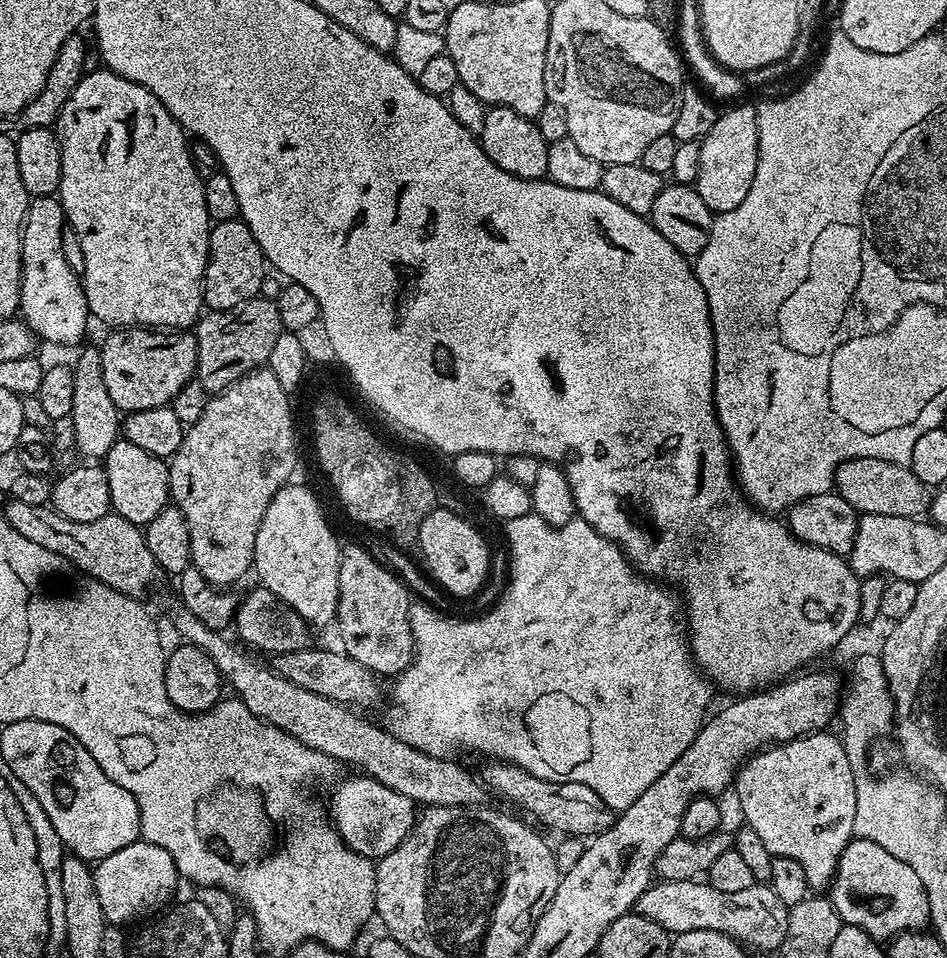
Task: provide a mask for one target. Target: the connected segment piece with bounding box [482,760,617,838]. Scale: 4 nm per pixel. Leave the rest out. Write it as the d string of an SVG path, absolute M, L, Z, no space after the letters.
M492 760L485 764L488 765L484 768L482 780L491 795L493 792L494 795L517 804L522 811L533 816L531 819L537 825L545 824L546 827L560 832L556 834L591 838L602 834L616 820L617 813L610 806L606 806L606 802L602 802L602 798L598 798L598 794L594 794L590 786L582 782L546 782L502 760Z

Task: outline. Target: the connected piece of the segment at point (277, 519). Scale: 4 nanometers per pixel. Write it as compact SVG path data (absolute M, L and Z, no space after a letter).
M289 482L274 494L262 526L258 526L258 538L254 542L252 562L254 572L260 575L259 583L269 588L286 606L290 606L310 626L316 624L331 625L338 610L338 566L340 565L341 541L336 541L324 512L320 509L320 500L308 488L297 482Z

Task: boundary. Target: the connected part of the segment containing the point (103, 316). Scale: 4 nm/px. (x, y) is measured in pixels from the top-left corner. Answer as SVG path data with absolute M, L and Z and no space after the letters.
M100 67L94 74L84 74L84 77L78 82L78 86L74 86L74 90L70 94L70 98L66 98L66 106L62 106L60 111L60 119L58 121L58 135L60 138L60 149L62 150L62 178L60 179L60 190L58 199L67 227L74 230L74 234L78 234L78 242L82 242L82 258L84 259L84 271L82 273L82 283L84 293L86 294L86 302L88 303L88 311L93 317L96 316L104 324L112 324L113 329L118 328L154 328L157 330L188 330L195 325L196 321L202 315L202 305L204 304L204 271L206 270L206 262L208 261L208 234L210 231L210 221L208 219L208 211L206 210L206 194L204 193L204 180L199 172L196 171L196 162L192 158L190 151L190 140L186 135L180 123L176 121L170 114L170 110L166 110L166 106L162 106L162 102L153 92L146 90L146 86L138 86L138 82L130 82L130 78L122 78L118 74L114 74L110 69Z

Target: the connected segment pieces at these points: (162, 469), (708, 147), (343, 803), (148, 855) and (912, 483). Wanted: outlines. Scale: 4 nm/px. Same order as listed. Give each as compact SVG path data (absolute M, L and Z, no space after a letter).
M120 438L102 457L102 467L106 482L110 484L110 502L115 515L143 526L150 523L162 509L169 507L168 466L161 457L146 454L146 450L134 446L134 442Z
M736 104L719 113L710 126L710 134L706 134L700 143L700 157L698 158L698 172L694 187L696 193L706 202L706 206L719 214L726 210L734 210L739 206L750 191L750 182L754 182L754 170L758 170L758 118L756 117L756 104Z
M363 774L342 781L332 792L330 819L336 825L336 832L344 839L347 848L373 862L390 854L408 837L416 825L417 815L418 806L406 798L406 794L398 794L390 790L390 786Z
M140 838L100 860L93 869L93 876L103 916L112 926L125 926L146 915L164 903L180 883L180 875L170 852Z
M854 458L850 462L842 462L836 471L836 483L834 485L836 495L846 498L850 506L858 514L886 514L901 515L903 518L923 517L930 508L930 488L923 484L912 472L911 467L886 462L882 458Z

